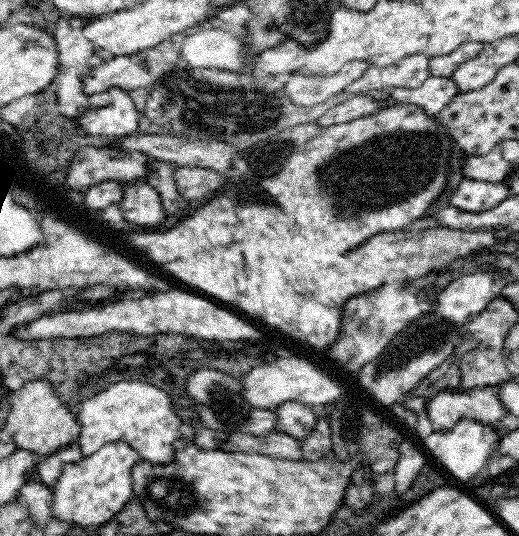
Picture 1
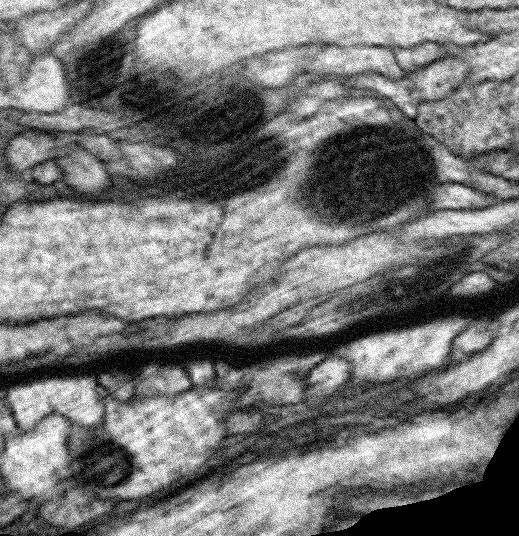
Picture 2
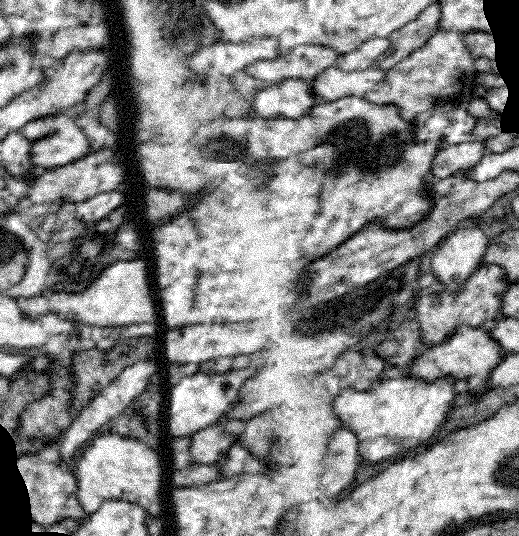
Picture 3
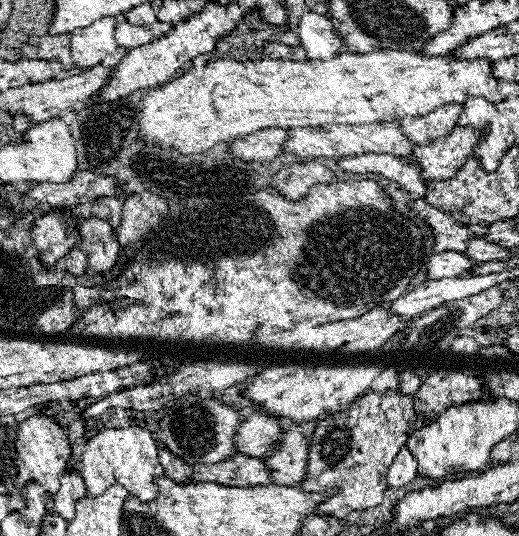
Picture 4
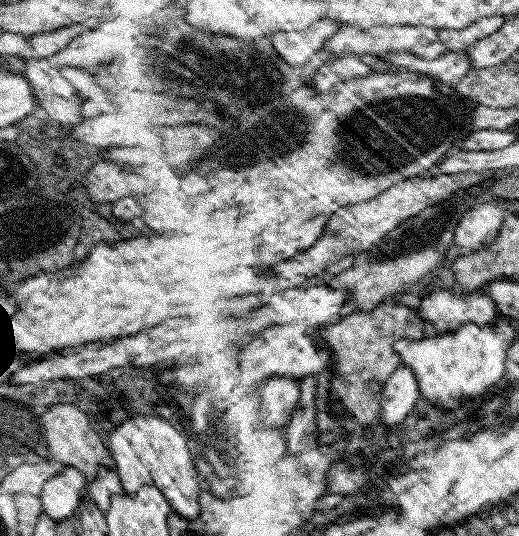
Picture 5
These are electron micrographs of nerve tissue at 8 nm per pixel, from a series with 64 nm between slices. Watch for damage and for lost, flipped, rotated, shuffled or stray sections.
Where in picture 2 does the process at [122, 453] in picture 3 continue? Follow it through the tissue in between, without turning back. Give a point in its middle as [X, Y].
[62, 385]

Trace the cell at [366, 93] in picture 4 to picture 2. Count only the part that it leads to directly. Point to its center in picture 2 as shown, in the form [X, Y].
[198, 36]

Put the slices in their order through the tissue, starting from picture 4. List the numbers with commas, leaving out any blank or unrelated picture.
4, 2, 5, 1, 3

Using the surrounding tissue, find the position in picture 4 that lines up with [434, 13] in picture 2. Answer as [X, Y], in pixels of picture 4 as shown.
[465, 68]

